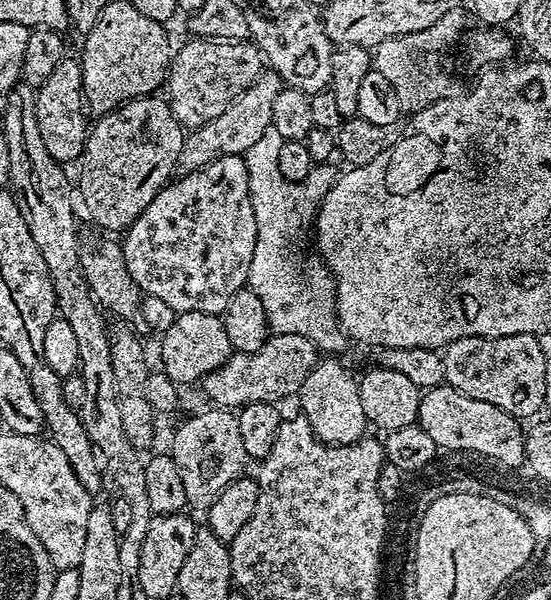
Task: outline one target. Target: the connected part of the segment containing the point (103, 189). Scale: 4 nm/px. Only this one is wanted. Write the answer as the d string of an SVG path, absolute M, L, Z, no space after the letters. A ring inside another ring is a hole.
M147 95L145 97L137 97L131 101L126 101L123 105L118 105L112 112L101 114L97 118L98 121L89 126L86 134L86 146L82 148L82 156L80 158L80 166L82 170L78 173L78 181L76 177L76 189L82 192L82 201L86 204L86 209L90 212L90 217L99 225L102 229L119 229L119 231L125 231L129 229L136 218L142 214L148 207L148 203L152 203L154 196L162 190L163 185L167 184L175 176L176 166L178 163L178 156L182 150L182 139L184 136L184 130L178 120L172 115L170 110L169 100L163 99L158 95Z

